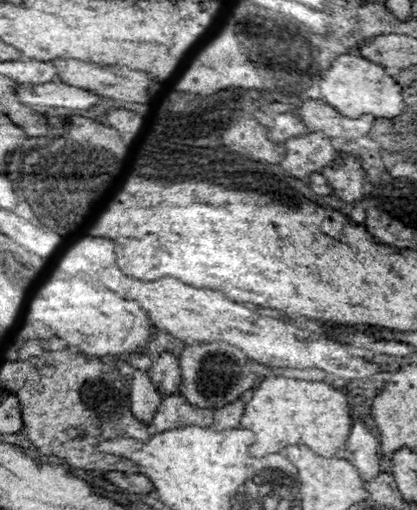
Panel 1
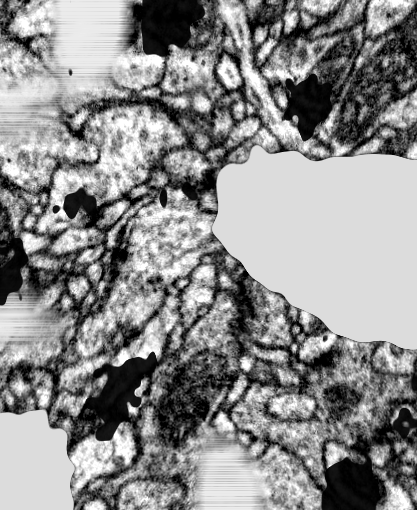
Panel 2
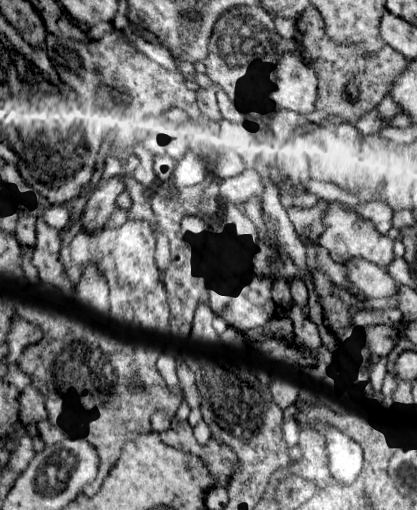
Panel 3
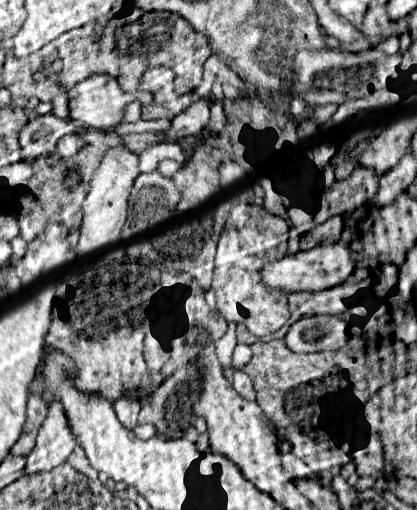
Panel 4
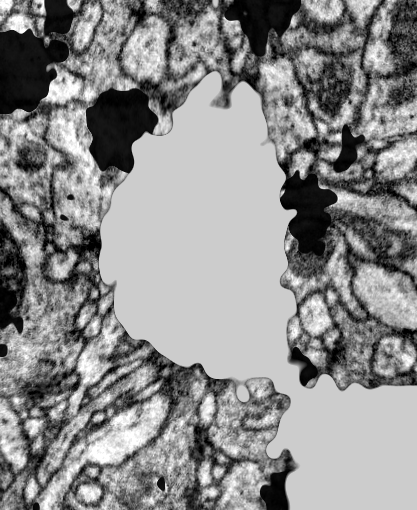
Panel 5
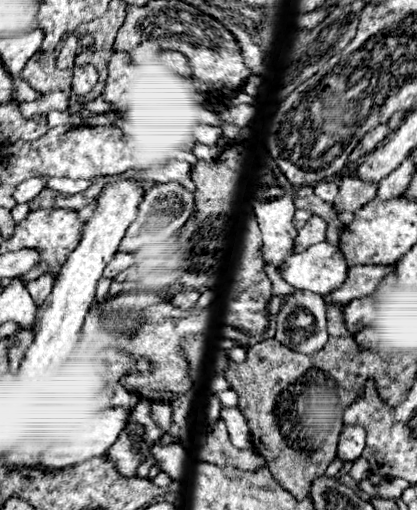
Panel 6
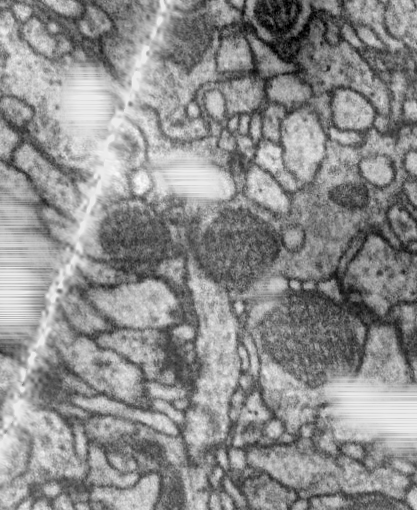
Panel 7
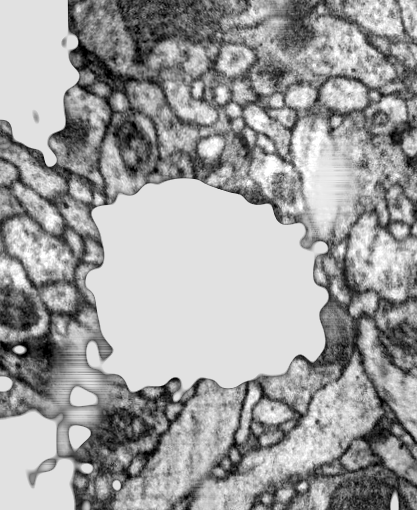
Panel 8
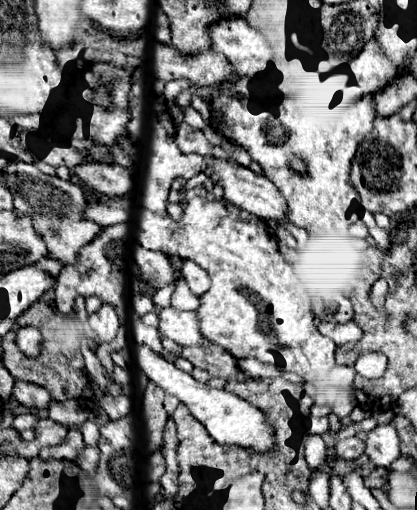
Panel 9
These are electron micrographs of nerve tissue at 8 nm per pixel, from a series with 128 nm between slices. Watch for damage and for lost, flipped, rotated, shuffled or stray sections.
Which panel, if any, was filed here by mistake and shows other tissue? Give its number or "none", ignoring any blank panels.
1

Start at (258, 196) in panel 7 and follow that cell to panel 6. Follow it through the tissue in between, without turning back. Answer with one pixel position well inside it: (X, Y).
(168, 205)

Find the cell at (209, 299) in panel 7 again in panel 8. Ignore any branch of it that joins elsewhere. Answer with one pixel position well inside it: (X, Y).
(197, 439)

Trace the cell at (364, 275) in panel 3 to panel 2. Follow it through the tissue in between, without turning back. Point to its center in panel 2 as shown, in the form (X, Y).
(77, 239)

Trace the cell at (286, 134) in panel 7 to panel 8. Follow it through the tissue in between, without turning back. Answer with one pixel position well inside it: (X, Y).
(312, 152)

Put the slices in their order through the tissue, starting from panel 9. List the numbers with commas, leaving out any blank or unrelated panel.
9, 5, 2, 3, 6, 4, 8, 7

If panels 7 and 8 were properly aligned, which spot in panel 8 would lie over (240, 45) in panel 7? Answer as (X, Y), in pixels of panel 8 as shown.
(255, 41)

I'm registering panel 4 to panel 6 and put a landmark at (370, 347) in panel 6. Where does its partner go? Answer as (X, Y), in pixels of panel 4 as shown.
(394, 342)

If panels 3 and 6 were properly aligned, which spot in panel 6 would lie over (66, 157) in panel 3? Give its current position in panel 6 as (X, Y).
(305, 142)

